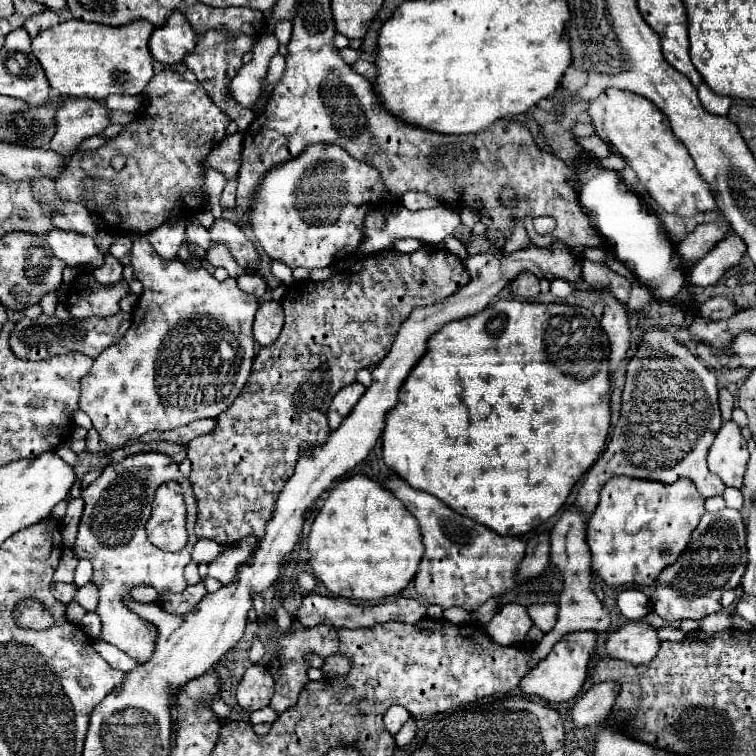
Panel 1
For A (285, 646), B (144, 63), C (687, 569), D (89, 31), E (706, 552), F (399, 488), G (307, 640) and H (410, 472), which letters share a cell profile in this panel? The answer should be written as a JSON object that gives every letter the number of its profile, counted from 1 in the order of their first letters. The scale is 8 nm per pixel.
{"A":1,"B":2,"C":3,"D":2,"E":3,"F":4,"G":1,"H":5}

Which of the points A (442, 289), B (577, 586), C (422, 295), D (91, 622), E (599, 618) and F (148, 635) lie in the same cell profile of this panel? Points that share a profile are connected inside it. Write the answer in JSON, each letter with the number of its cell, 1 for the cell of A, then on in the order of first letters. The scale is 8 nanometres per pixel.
{"A":1,"B":2,"C":1,"D":3,"E":2,"F":4}

